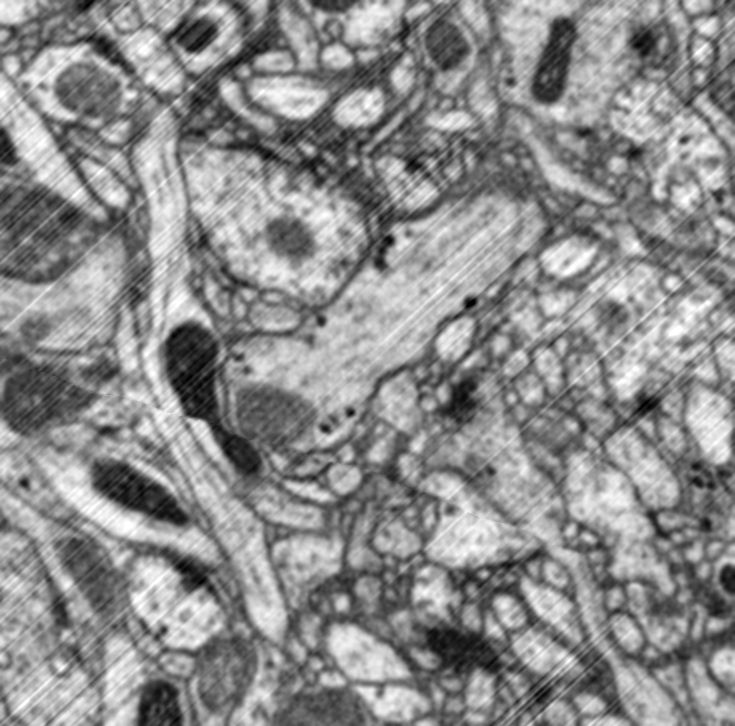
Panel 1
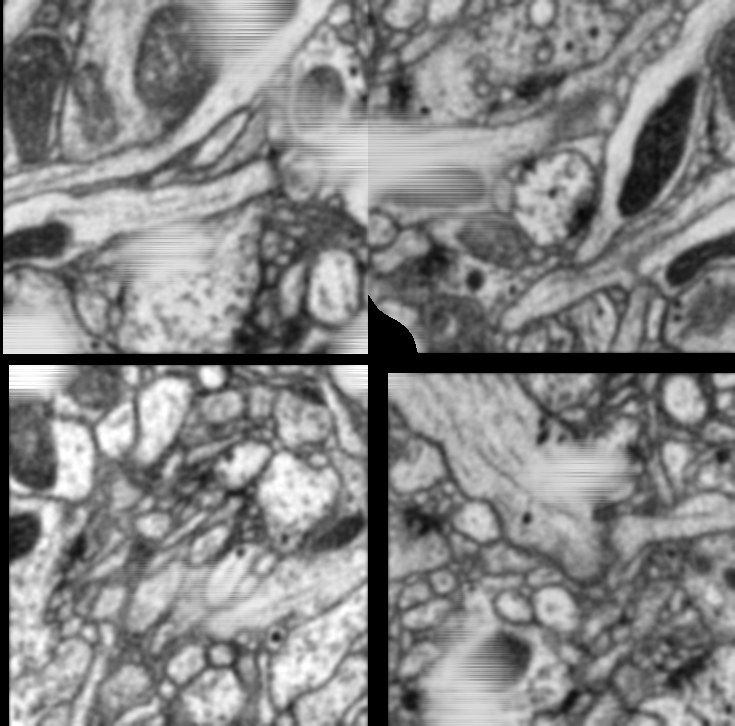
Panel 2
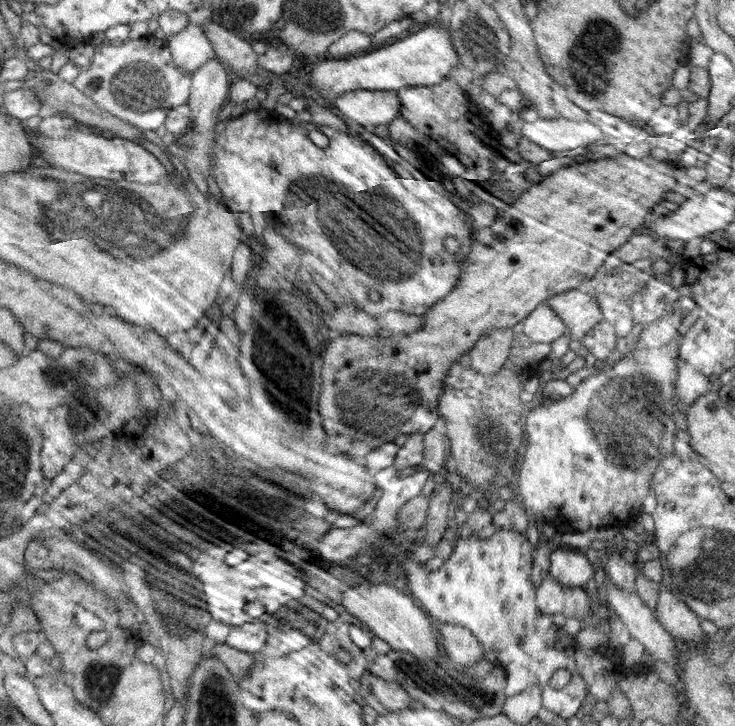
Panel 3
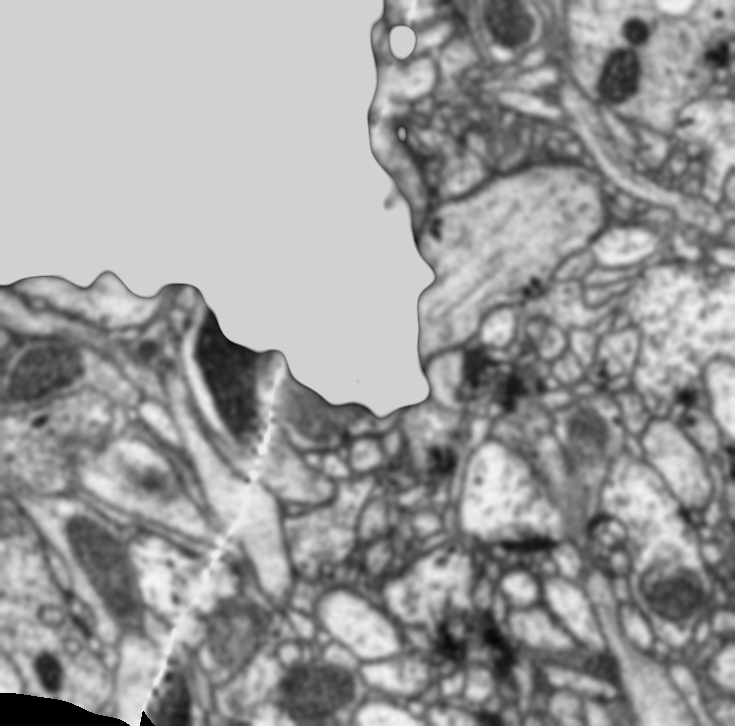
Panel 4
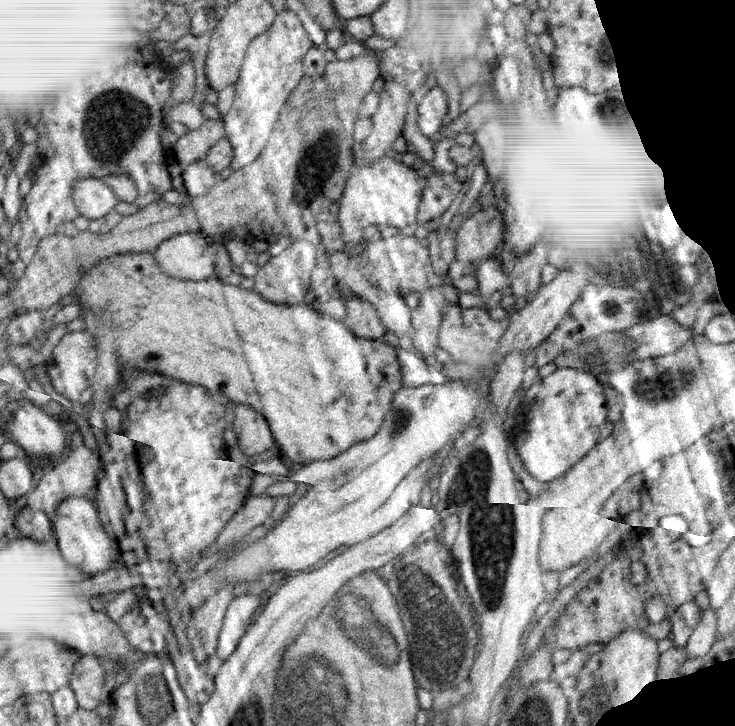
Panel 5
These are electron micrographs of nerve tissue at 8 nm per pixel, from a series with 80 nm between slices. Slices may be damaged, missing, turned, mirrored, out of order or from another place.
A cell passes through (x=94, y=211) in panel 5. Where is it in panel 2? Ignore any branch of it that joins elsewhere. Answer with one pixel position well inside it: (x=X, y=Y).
(x=556, y=609)

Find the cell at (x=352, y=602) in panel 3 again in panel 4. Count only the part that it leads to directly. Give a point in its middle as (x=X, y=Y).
(x=352, y=622)

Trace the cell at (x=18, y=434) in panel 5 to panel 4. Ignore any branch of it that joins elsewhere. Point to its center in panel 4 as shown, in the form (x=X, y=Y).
(x=418, y=78)

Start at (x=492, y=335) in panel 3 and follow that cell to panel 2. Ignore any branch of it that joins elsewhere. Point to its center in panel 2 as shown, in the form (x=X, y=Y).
(x=417, y=467)

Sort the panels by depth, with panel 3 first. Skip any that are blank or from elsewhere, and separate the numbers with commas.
3, 4, 1, 2, 5

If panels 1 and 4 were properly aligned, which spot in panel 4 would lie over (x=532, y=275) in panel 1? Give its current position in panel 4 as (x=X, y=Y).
(x=578, y=267)

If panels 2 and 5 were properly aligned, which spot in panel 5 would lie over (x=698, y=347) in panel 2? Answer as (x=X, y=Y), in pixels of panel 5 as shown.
(x=346, y=353)

